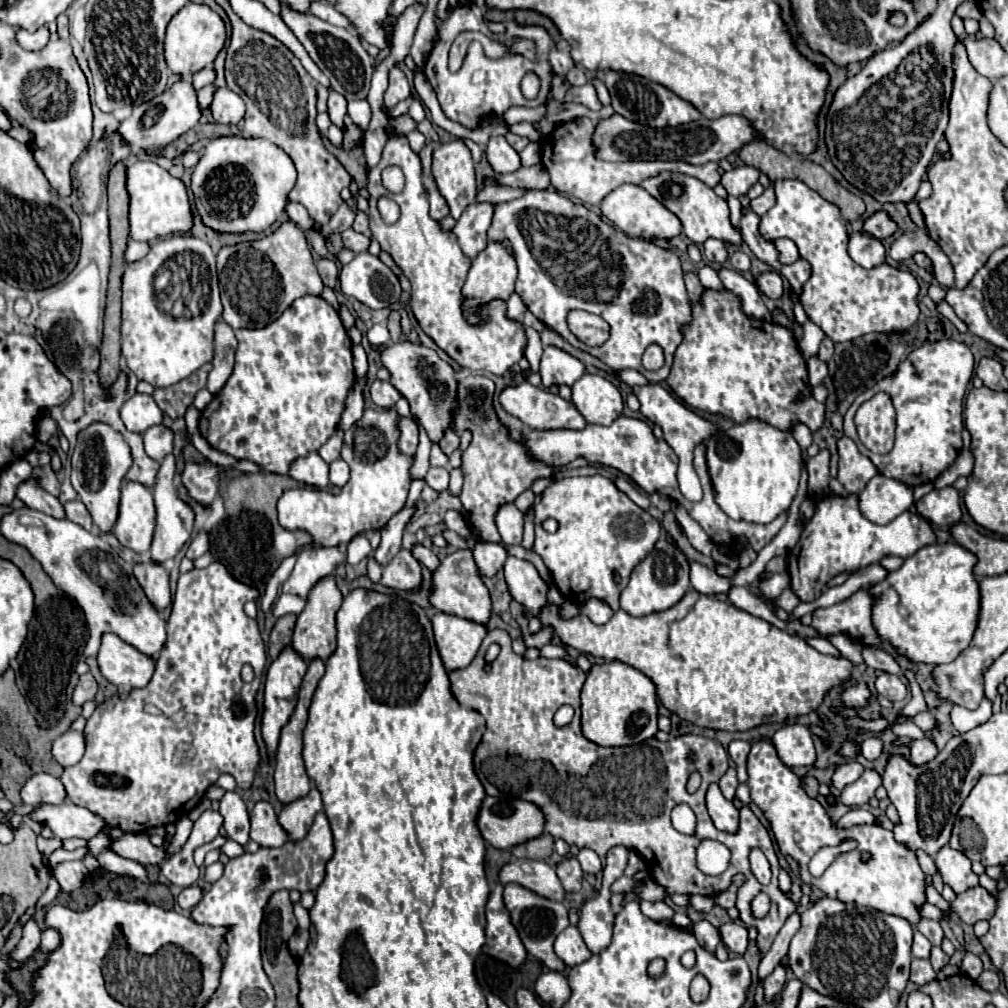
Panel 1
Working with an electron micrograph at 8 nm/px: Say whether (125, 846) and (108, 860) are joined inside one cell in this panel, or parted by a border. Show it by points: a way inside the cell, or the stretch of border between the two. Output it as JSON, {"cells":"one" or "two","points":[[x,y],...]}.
{"cells":"two","points":[[107,849],[112,850],[118,856],[122,856],[122,858],[134,860],[134,862],[145,865]]}

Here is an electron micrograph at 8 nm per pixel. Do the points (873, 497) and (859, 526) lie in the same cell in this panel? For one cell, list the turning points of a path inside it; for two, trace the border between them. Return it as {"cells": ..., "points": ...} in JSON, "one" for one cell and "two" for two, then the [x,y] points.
{"cells":"two","points":[[857,495],[860,512],[870,522],[874,522],[874,524],[889,524],[900,514],[912,509]]}

